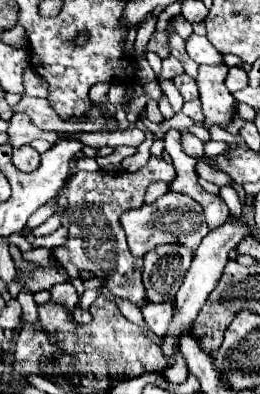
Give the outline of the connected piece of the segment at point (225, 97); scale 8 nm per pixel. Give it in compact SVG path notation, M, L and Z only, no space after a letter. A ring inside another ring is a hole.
M226 62L218 64L218 66L200 66L198 68L198 78L196 78L196 86L200 92L200 102L204 108L204 126L212 126L212 124L220 124L222 128L226 128L232 118L234 118L234 98L232 94L226 90L224 86L224 78L226 78L228 66Z

